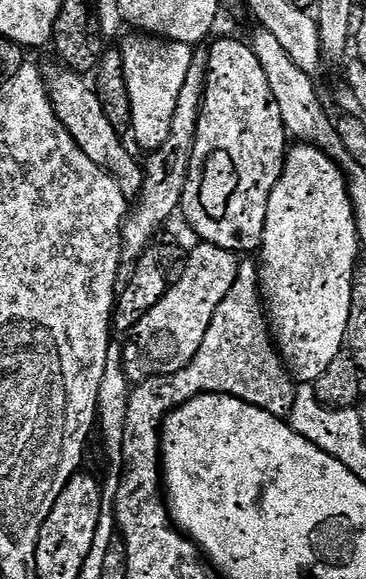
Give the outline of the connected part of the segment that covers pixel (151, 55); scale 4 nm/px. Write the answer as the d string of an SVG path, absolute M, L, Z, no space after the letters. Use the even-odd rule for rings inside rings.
M147 34L123 37L124 69L126 86L130 90L130 110L133 136L142 147L155 150L170 138L170 122L174 122L174 106L178 106L178 94L182 94L182 82L190 70L193 45L161 39Z

